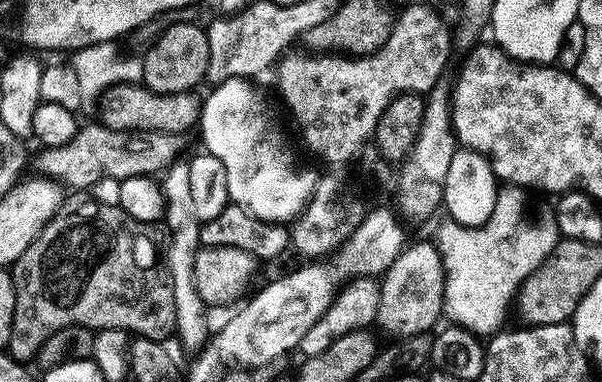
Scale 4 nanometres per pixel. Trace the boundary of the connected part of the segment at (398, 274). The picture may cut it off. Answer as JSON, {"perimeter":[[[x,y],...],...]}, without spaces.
{"perimeter":[[[433,242],[413,243],[403,249],[380,279],[380,309],[376,323],[399,341],[433,332],[439,326],[438,318],[441,320],[444,315],[446,274],[438,248]]]}

